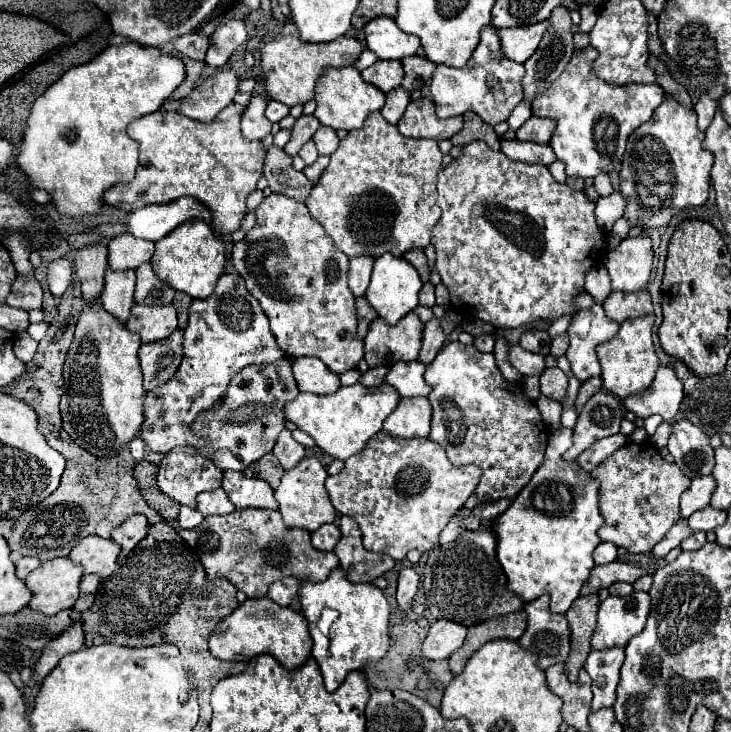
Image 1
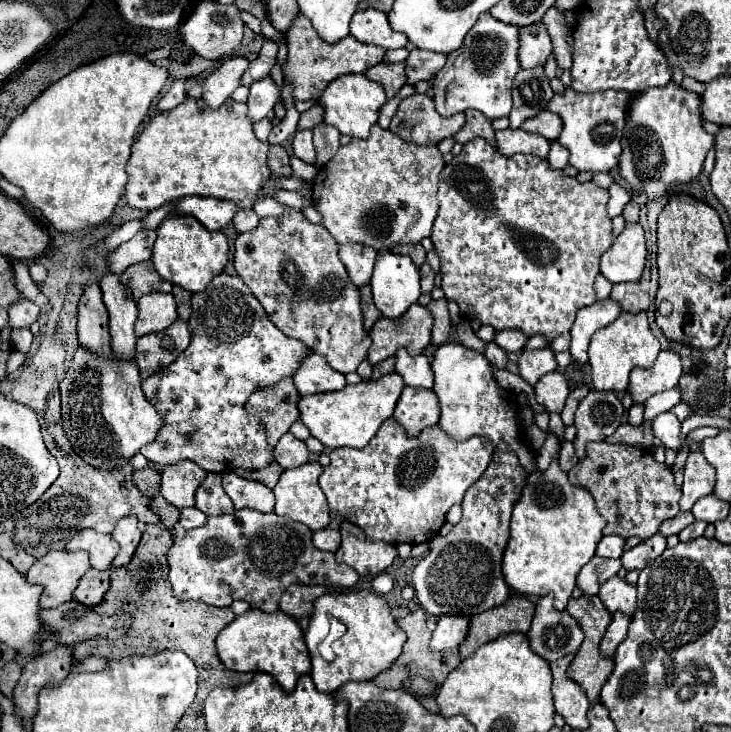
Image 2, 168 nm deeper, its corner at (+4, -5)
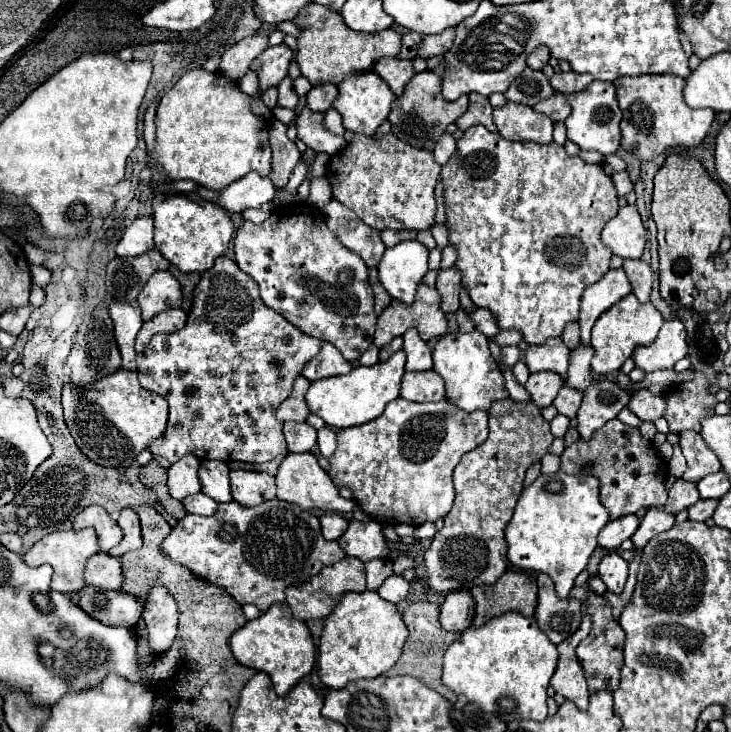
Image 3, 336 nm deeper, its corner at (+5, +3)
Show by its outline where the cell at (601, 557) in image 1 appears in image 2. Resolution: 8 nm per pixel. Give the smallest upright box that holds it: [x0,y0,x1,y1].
[597,536,625,558]

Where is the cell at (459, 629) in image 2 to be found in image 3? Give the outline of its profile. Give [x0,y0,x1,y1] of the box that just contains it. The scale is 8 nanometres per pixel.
[440,592,474,632]

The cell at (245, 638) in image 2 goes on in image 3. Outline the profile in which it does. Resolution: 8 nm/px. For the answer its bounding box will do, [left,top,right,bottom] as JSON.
[228,602,316,696]

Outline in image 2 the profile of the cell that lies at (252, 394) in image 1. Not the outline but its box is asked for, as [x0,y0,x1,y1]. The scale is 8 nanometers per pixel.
[247,378,299,446]

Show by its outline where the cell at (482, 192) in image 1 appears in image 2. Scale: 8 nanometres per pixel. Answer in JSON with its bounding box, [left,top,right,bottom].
[431,138,613,342]

